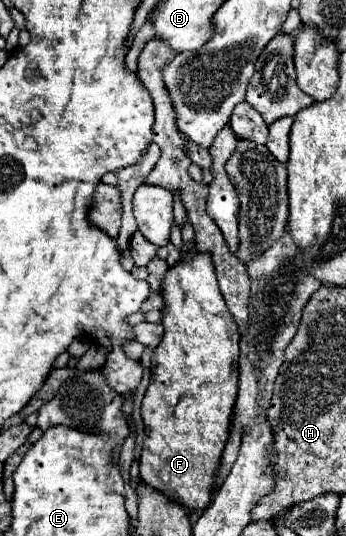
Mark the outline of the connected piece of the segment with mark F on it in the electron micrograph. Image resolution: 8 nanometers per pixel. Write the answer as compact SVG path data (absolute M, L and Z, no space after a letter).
M195 248L183 254L175 266L169 266L161 284L161 296L165 300L165 306L161 308L161 324L165 334L151 358L151 384L141 406L141 418L145 424L145 450L141 450L139 470L143 482L161 490L173 498L173 502L181 502L189 510L205 510L211 502L213 474L229 438L231 414L237 398L239 332L217 286L211 254L197 252Z

